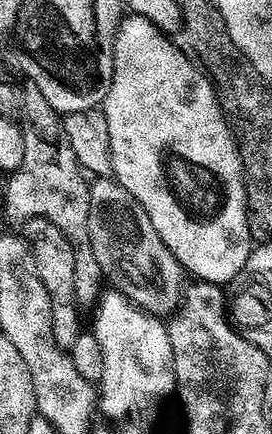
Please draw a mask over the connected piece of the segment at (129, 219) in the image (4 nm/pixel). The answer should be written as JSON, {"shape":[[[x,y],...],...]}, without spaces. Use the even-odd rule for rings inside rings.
{"shape":[[[95,177],[90,182],[88,236],[92,252],[96,252],[96,264],[100,264],[105,281],[113,289],[150,314],[169,316],[174,313],[182,301],[182,266],[176,256],[172,256],[168,244],[160,240],[160,232],[152,228],[152,220],[148,220],[148,212],[140,208],[136,196],[113,177]]]}

